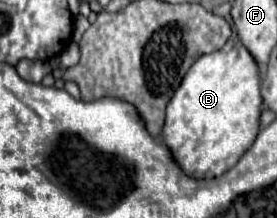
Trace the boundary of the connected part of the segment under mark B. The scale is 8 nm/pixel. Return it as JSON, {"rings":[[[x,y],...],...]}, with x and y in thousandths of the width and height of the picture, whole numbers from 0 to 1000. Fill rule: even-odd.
{"rings":[[[852,202],[830,239],[780,229],[693,294],[606,468],[592,651],[679,807],[773,817],[830,780],[910,670],[939,606],[939,523],[939,303],[874,202]]]}

